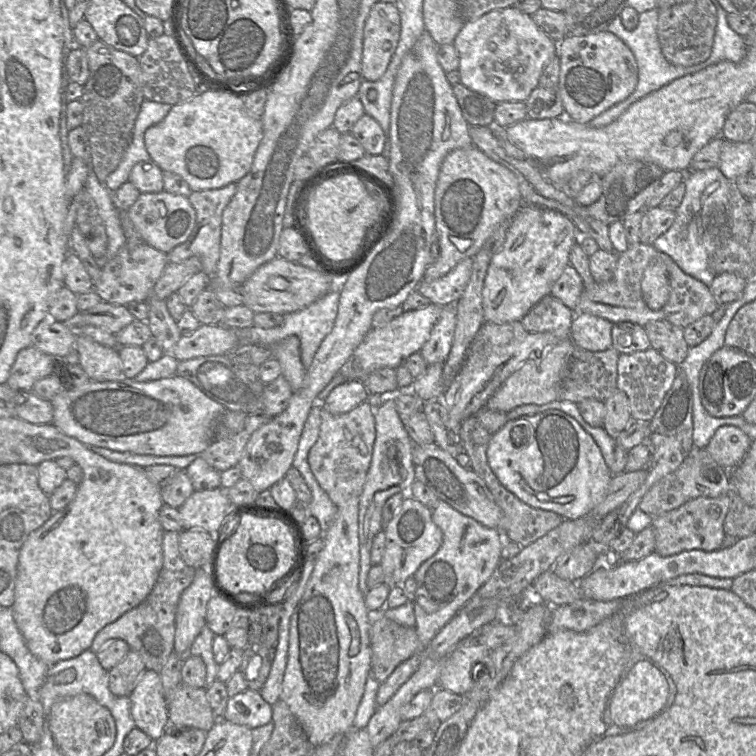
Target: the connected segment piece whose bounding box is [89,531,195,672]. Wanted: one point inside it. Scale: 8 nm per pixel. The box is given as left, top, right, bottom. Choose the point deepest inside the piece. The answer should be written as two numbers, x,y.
149,628

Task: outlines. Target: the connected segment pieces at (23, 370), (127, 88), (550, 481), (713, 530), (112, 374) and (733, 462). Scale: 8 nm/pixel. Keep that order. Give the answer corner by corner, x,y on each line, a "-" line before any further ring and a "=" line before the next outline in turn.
29,346
19,351
11,367
6,384
18,392
29,392
34,384
55,370
56,358
35,347
=
99,39
84,49
90,76
79,99
84,107
82,126
90,141
91,168
99,181
104,183
107,176
116,170
132,141
135,122
145,100
142,74
138,58
118,51
=
557,409
508,420
491,435
486,455
494,475
508,491
531,507
555,512
568,520
588,515
603,500
613,476
593,437
574,417
=
731,493
717,498
698,497
676,509
653,517
651,526
655,536
655,551
661,556
671,556
685,550
713,551
721,547
725,533
723,523
731,503
=
85,336
76,337
75,347
79,364
94,381
114,381
123,376
118,348
101,345
=
720,426
704,448
722,468
735,468
745,457
751,440
738,427

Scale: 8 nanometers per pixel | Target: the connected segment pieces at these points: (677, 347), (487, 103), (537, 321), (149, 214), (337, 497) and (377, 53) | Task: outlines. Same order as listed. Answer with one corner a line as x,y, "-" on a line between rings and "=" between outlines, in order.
665,320
646,324
645,332
650,341
650,347
670,362
679,365
686,358
687,345
683,329
=
461,83
451,85
464,119
469,126
494,126
496,103
489,97
472,91
=
551,294
543,297
520,321
529,332
570,337
575,312
=
165,190
158,193
141,193
127,210
127,215
141,239
164,253
184,243
196,225
196,211
189,198
=
367,401
343,414
335,415
325,409
321,410
320,433
308,453
308,462
319,485
336,506
342,505
351,497
361,496
372,459
375,438
374,408
=
377,1
364,25
361,73
367,81
379,80
387,70
401,32
395,4

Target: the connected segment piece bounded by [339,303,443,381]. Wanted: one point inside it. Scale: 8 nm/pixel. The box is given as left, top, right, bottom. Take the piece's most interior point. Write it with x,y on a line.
387,346

